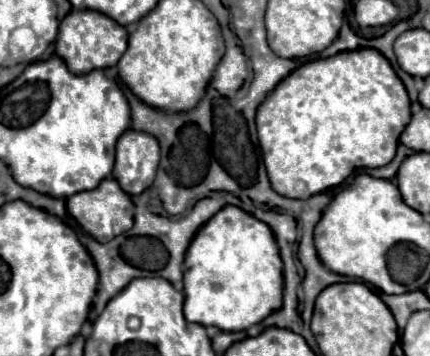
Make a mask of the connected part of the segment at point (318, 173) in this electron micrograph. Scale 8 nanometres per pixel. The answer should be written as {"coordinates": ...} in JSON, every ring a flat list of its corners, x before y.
{"coordinates":[[375,48,339,52,331,58,311,60,279,82,257,110,257,134,263,162,275,192,307,200,313,194,339,186,357,168,379,168,393,160,399,134,411,120,411,102,391,62]]}

